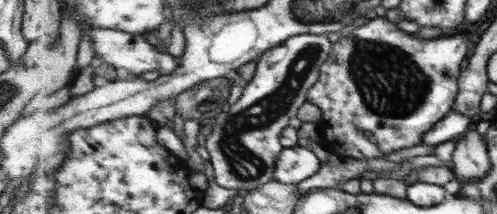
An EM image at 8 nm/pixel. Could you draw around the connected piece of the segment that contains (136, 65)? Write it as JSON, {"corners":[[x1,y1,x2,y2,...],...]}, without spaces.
{"corners":[[90,28,90,38,97,58,112,65,114,68,125,68,136,76,145,72,159,72,160,76,173,74,180,65,180,57,169,53,159,53,159,50,147,42,144,34,131,34,115,29]]}

